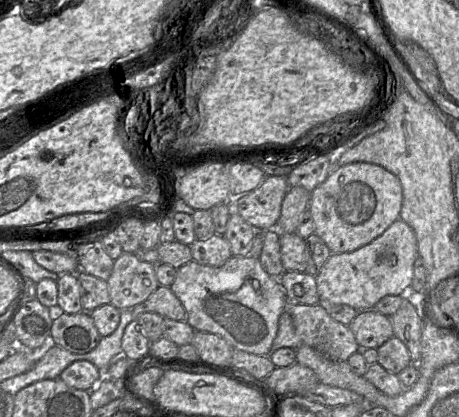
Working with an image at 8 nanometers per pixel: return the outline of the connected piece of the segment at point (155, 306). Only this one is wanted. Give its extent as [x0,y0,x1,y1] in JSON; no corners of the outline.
[130,285,186,321]

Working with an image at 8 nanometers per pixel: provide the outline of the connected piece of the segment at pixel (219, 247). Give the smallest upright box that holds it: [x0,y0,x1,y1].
[191,234,233,267]

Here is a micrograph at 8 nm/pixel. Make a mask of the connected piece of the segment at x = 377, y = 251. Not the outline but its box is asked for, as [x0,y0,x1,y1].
[315,218,418,311]

